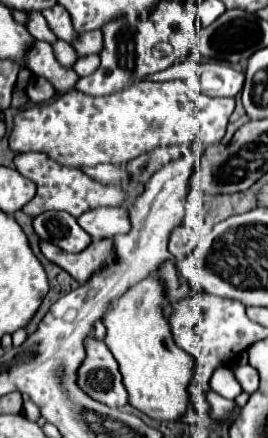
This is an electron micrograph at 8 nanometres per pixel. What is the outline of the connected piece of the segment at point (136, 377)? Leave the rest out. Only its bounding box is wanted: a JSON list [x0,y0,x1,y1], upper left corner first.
[102,278,194,420]

